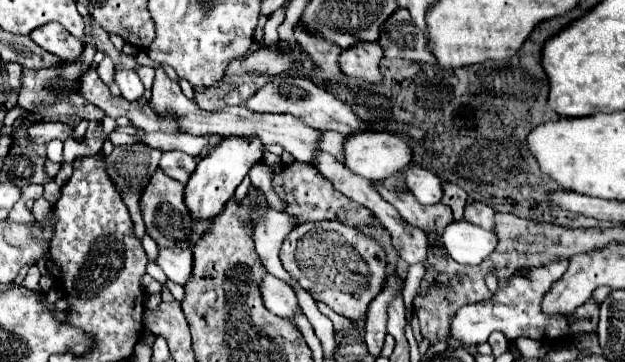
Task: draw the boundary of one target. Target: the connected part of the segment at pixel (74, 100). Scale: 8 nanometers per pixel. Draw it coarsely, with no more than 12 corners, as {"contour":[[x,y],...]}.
{"contour":[[95,46],[53,70],[23,70],[19,106],[43,118],[89,120],[105,112],[77,94],[77,78],[93,66]]}

